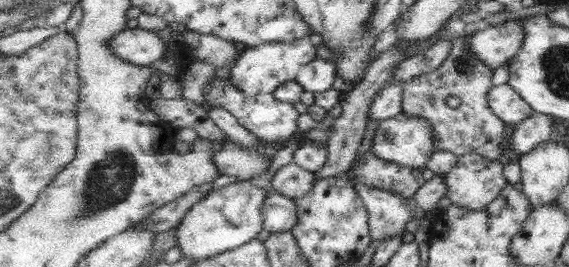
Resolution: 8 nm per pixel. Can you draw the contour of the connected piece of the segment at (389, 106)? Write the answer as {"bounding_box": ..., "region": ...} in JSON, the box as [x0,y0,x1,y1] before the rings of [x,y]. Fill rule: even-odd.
{"bounding_box":[370,80,404,121],"region":[[[396,80],[378,92],[370,109],[370,121],[389,120],[398,114],[403,114],[404,83],[404,80]]]}

